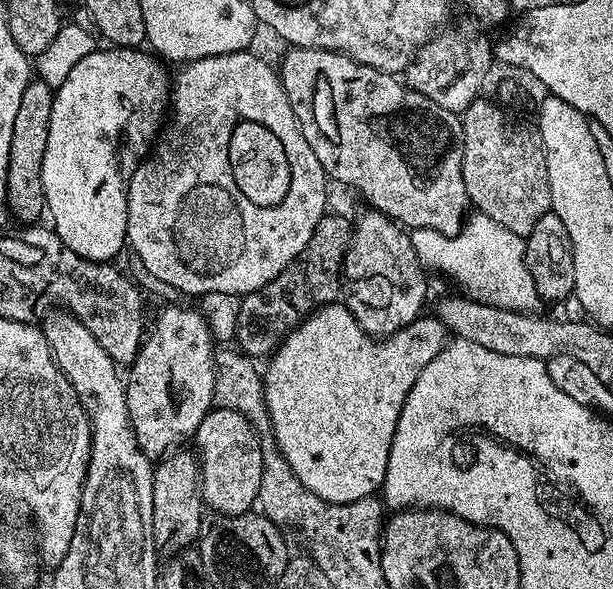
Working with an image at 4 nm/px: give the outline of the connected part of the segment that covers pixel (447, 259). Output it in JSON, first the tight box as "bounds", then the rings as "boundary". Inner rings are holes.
{"bounds":[409,213,540,313],"boundary":[[[473,213],[471,218],[463,225],[458,234],[444,235],[435,229],[416,229],[409,233],[413,240],[413,250],[417,254],[418,262],[425,271],[440,272],[456,283],[460,284],[469,297],[486,303],[492,307],[499,307],[508,311],[522,313],[533,313],[536,306],[540,304],[535,285],[528,280],[522,280],[525,273],[526,243],[525,239],[516,236],[514,232],[508,231],[502,224],[497,224],[490,216]]]}

